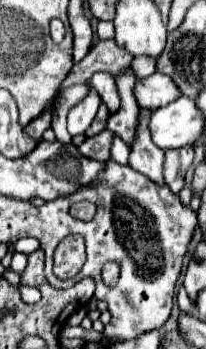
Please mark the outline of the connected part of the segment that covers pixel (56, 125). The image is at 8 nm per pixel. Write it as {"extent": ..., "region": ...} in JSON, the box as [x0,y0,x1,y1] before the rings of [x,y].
{"extent":[51,85,89,145],"region":[[[73,85],[69,89],[65,89],[59,99],[57,99],[57,105],[55,105],[55,111],[53,111],[53,125],[51,129],[55,131],[55,139],[59,143],[65,143],[65,145],[71,145],[71,135],[67,133],[67,127],[65,127],[65,117],[69,113],[69,109],[79,103],[81,99],[85,99],[85,95],[89,93],[89,87],[87,85]]]}

